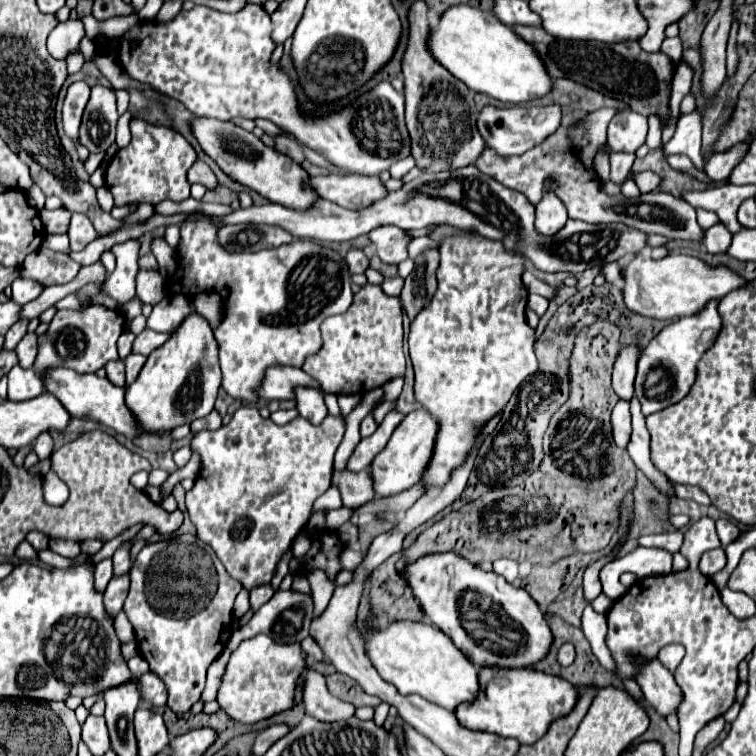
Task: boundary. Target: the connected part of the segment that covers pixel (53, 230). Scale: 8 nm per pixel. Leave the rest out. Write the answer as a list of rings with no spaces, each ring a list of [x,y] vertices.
[[[61,208],[61,210],[39,210],[39,218],[41,218],[41,224],[43,224],[43,230],[47,234],[65,234],[67,228],[69,228],[69,218],[71,218],[71,212]]]

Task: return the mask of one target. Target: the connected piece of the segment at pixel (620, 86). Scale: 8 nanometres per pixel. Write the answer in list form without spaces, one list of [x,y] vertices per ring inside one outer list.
[[[521,28],[515,32],[523,36],[535,50],[543,56],[547,70],[553,78],[571,78],[579,84],[585,84],[593,90],[599,90],[611,98],[623,100],[631,110],[649,116],[657,112],[659,116],[667,114],[667,102],[671,92],[673,78],[673,62],[661,52],[645,52],[637,42],[631,44],[599,44],[599,42],[573,42],[573,40],[557,40],[543,28]]]

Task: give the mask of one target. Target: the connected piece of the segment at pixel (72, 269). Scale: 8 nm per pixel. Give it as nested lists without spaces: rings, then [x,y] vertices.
[[[41,248],[39,252],[31,252],[21,266],[21,276],[31,278],[43,286],[53,284],[67,284],[71,282],[81,270],[81,264],[69,258],[69,254],[53,252]]]

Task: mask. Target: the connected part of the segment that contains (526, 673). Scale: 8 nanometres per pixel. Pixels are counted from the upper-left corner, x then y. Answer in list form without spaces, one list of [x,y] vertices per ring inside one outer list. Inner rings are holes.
[[[481,668],[479,676],[483,692],[479,692],[479,700],[475,700],[475,704],[463,704],[463,708],[455,712],[459,722],[467,728],[493,732],[503,738],[515,738],[521,744],[535,744],[535,740],[539,740],[555,720],[573,712],[581,696],[579,686],[531,668]]]

